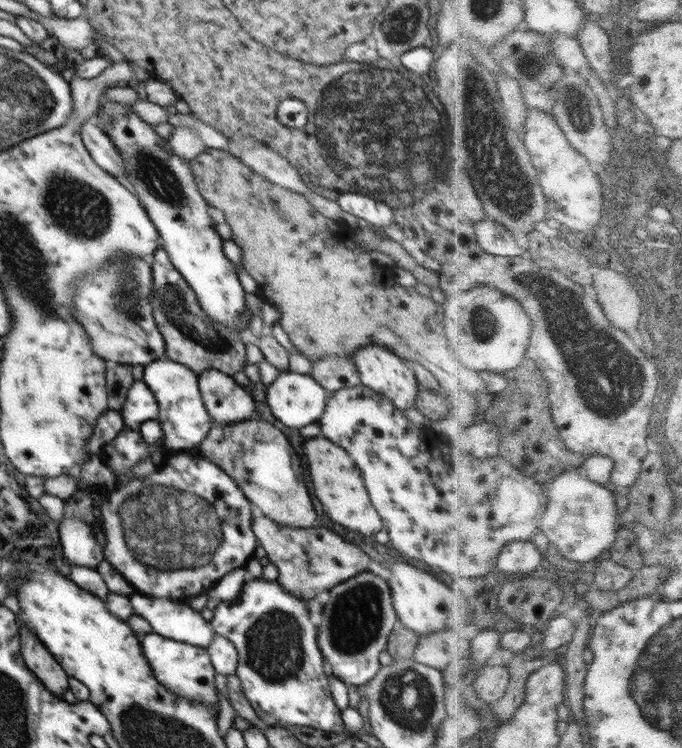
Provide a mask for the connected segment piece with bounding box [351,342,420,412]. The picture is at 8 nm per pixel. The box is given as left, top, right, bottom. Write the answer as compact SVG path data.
M380 342L365 345L352 354L352 363L359 372L361 384L371 388L374 392L384 395L393 402L394 407L405 411L415 407L420 386L415 379L415 372L410 370L408 363L399 357L389 346Z

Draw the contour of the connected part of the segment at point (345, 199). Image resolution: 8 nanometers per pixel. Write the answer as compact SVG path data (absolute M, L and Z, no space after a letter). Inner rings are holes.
M339 192L337 203L346 212L366 220L373 226L390 226L393 223L394 210L386 205L386 199L376 201L368 198L366 194L360 196L358 193Z

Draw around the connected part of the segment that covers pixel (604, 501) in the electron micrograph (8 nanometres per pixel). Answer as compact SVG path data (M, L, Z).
M584 468L557 476L553 482L546 484L550 497L549 507L542 516L541 528L558 547L561 556L568 560L590 562L602 556L618 540L618 504L616 495L607 484L592 480Z

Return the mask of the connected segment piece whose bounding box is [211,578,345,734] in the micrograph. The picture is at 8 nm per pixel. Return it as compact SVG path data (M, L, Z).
M262 578L246 581L244 586L241 588L240 594L236 598L228 601L223 601L221 604L216 606L213 611L214 616L211 621L212 629L214 633L226 638L235 648L238 653L238 665L236 668L235 675L240 679L242 683L242 690L249 700L251 706L255 710L256 714L270 727L279 726L278 723L290 726L310 726L310 728L316 728L316 730L324 730L324 732L345 732L345 724L341 717L341 710L339 706L334 702L331 688L329 685L328 676L324 672L322 653L318 648L317 644L317 630L314 624L310 621L309 611L306 608L307 602L302 599L298 599L295 594L286 592L282 585L276 580L264 580Z

